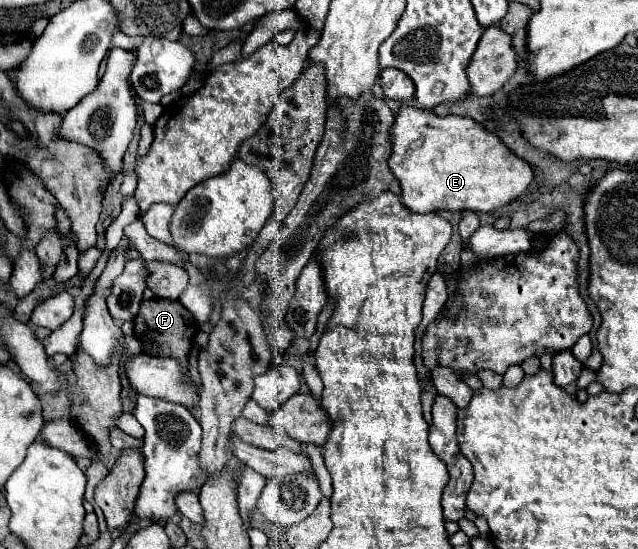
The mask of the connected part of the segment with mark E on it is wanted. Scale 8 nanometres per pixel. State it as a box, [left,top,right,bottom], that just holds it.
[388,104,534,212]

